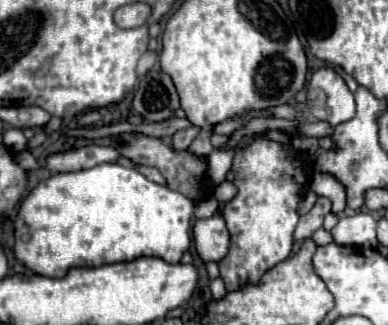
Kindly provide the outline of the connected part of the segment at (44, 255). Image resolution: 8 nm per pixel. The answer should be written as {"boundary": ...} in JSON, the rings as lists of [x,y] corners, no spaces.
{"boundary":[[[98,164],[80,172],[56,174],[34,188],[20,206],[16,218],[16,258],[32,272],[48,278],[64,278],[70,268],[96,268],[116,262],[132,262],[142,256],[164,258],[178,264],[190,248],[190,218],[194,202],[180,192],[144,178],[134,168],[120,164]]]}

